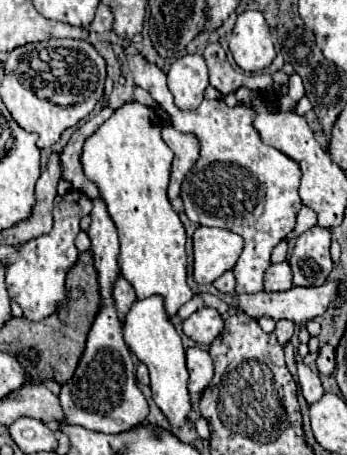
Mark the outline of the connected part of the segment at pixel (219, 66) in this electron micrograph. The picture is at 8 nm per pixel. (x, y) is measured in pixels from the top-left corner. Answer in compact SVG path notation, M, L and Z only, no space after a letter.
M217 41L209 43L203 55L205 55L207 67L209 67L211 87L215 87L221 95L229 95L241 85L247 85L247 87L259 91L259 89L265 89L271 83L271 75L269 73L253 75L253 73L239 73L239 71L235 71L229 65L223 47Z

